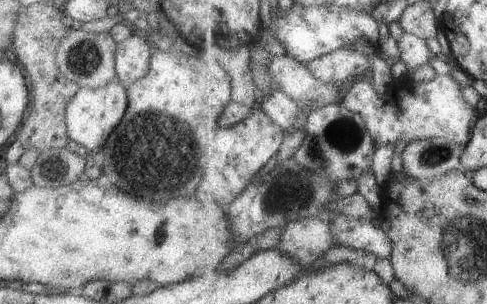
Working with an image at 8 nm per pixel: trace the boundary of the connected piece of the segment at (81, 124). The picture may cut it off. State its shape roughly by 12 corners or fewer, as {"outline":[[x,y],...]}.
{"outline":[[119,80],[80,87],[65,106],[67,136],[99,152],[125,116]]}

